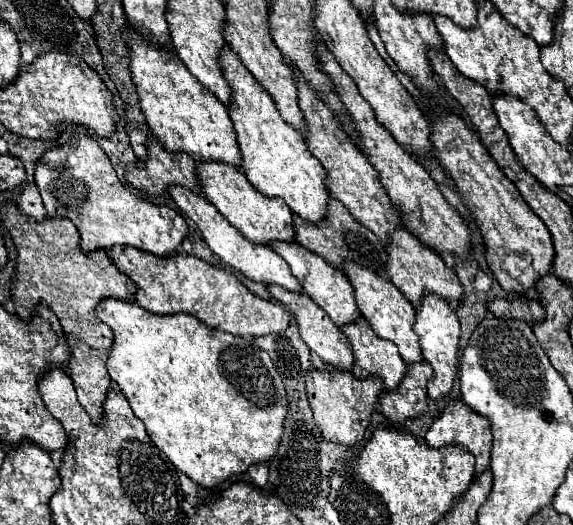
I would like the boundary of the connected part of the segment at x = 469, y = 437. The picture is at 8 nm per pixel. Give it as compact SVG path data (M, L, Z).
M451 402L445 406L443 414L431 424L429 432L425 434L425 442L431 448L445 448L445 446L463 446L465 450L469 450L477 464L475 464L475 476L481 476L487 468L489 468L489 454L491 454L491 444L493 444L493 436L491 436L491 428L489 422L483 420L481 414L471 412L469 406L465 406L463 402Z

